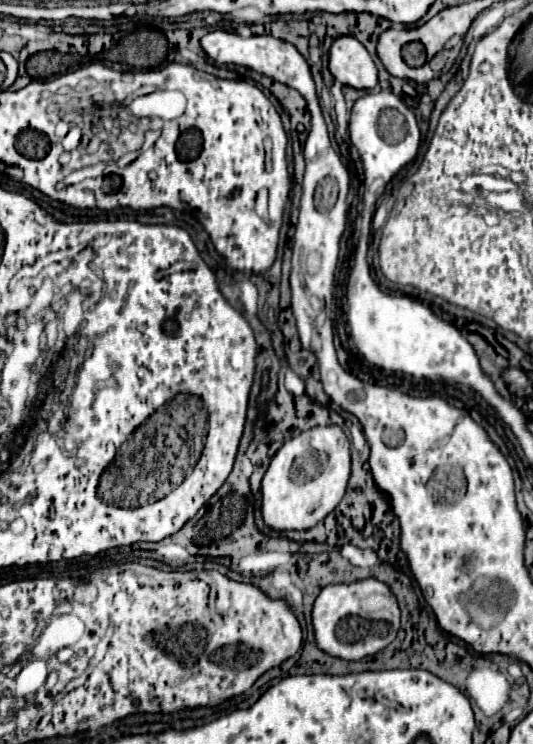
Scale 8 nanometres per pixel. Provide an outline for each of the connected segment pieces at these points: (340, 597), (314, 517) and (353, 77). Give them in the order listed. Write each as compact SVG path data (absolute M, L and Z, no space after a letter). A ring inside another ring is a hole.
M374 578L352 584L326 586L312 608L312 628L316 646L342 660L362 660L364 656L384 650L398 634L400 608L390 588Z
M316 426L288 440L270 460L260 482L262 518L274 532L308 530L342 500L350 478L350 442L340 426Z
M352 36L338 38L330 48L330 72L336 82L352 88L374 88L374 78L378 78L378 70L362 44L352 40Z

